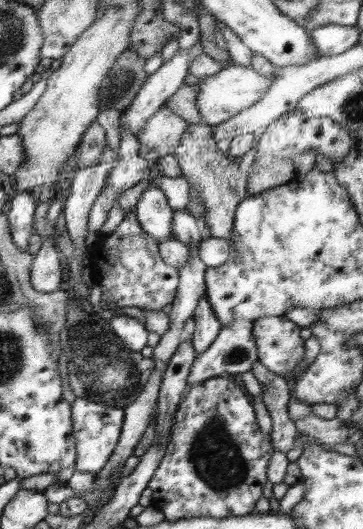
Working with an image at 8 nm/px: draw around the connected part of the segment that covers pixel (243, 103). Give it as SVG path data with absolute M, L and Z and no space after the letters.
M251 65L225 66L214 76L205 77L204 81L199 83L199 93L196 101L202 123L216 127L248 110L248 108L260 102L260 99L265 96L268 89L273 85L274 79L274 74L261 75Z

